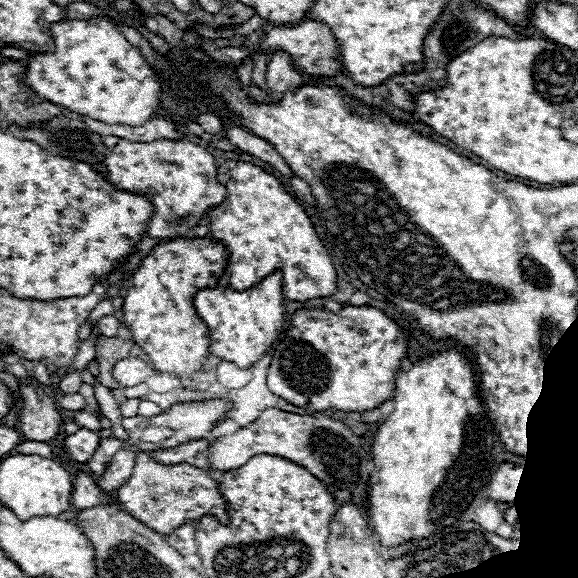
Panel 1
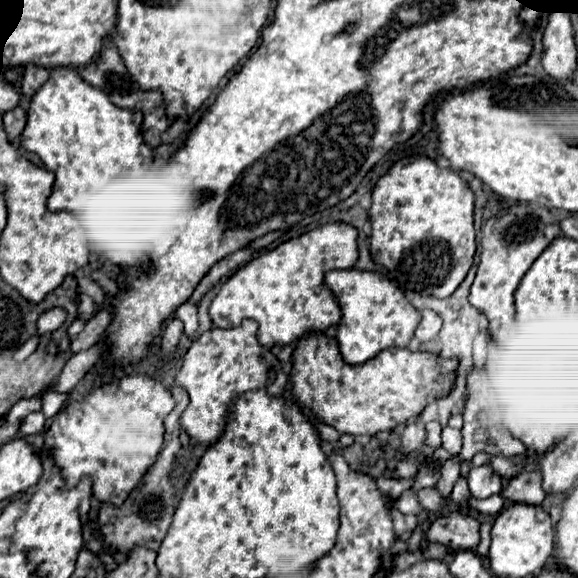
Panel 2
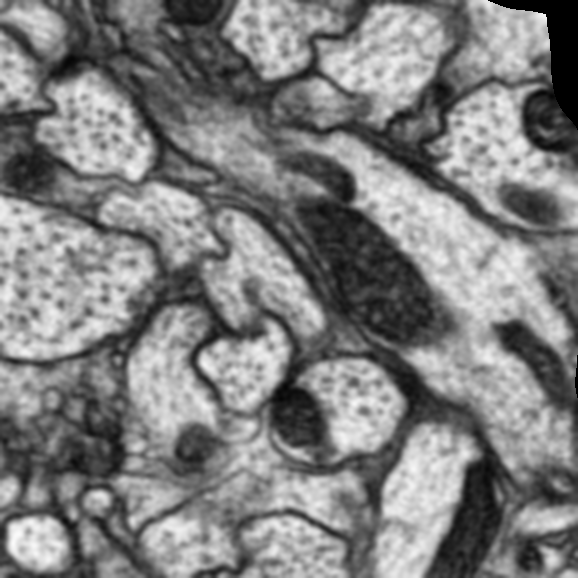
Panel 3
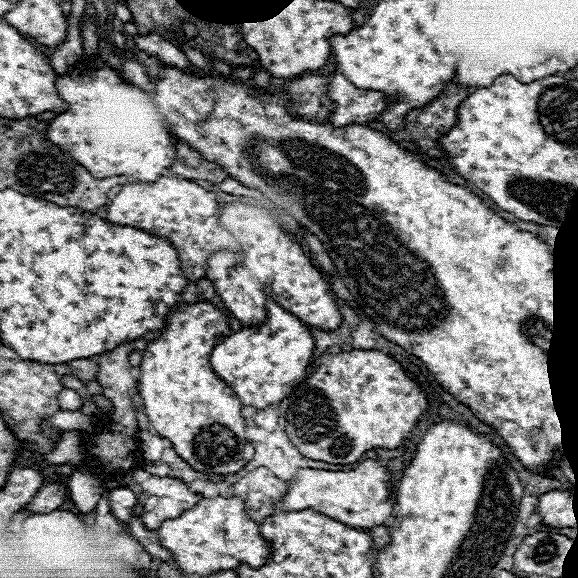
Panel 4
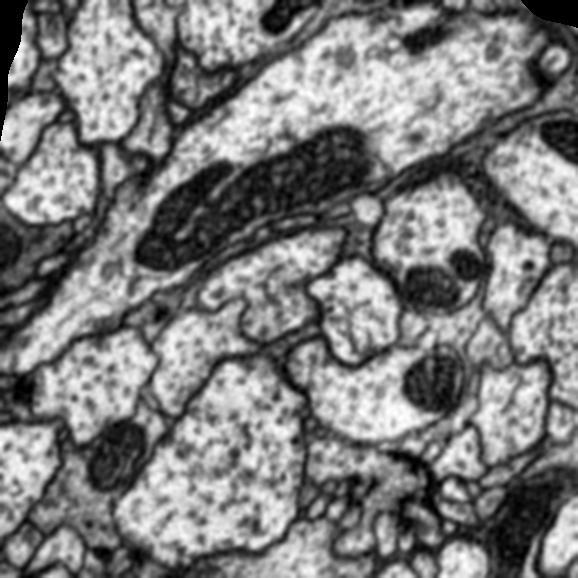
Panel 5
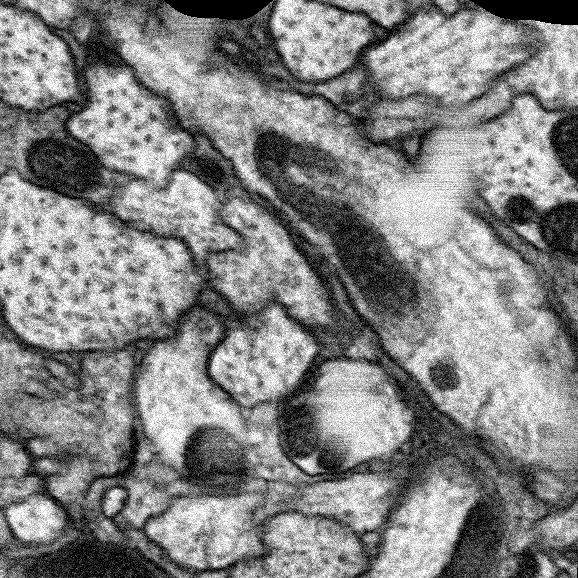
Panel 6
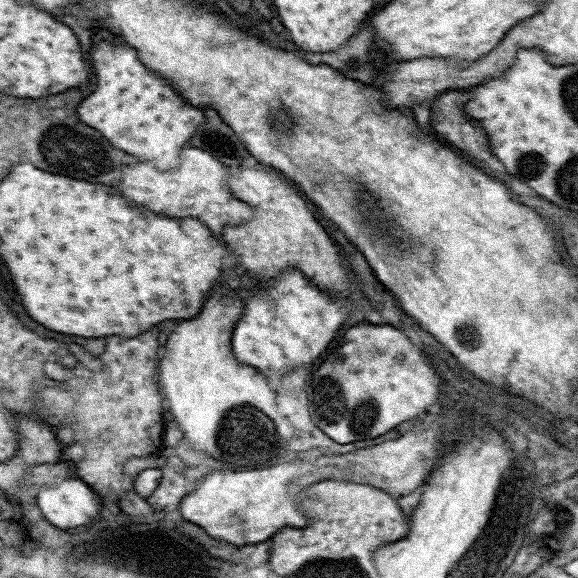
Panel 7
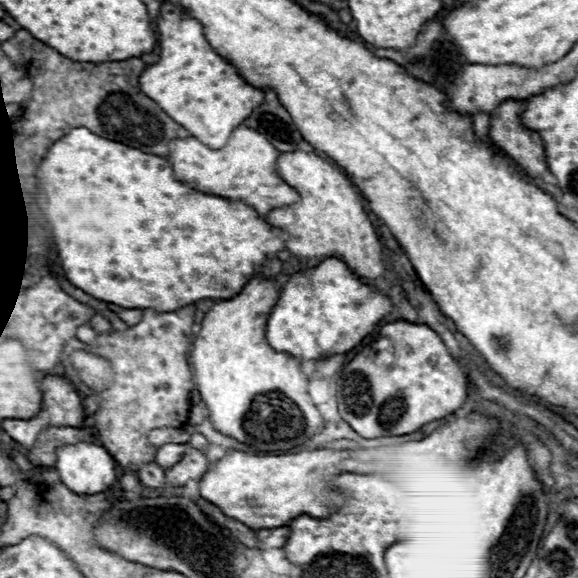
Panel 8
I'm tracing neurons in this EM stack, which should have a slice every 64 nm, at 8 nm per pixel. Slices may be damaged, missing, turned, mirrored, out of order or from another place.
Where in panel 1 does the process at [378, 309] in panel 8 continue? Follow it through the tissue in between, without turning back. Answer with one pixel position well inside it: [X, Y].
[243, 327]

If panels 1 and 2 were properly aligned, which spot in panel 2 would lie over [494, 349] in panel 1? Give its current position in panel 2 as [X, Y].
[428, 67]

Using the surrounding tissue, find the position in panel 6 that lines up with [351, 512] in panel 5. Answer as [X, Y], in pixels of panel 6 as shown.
[66, 405]

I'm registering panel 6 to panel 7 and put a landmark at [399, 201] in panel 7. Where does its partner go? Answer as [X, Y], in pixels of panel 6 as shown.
[383, 236]

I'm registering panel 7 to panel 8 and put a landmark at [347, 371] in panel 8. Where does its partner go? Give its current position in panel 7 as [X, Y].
[315, 379]

